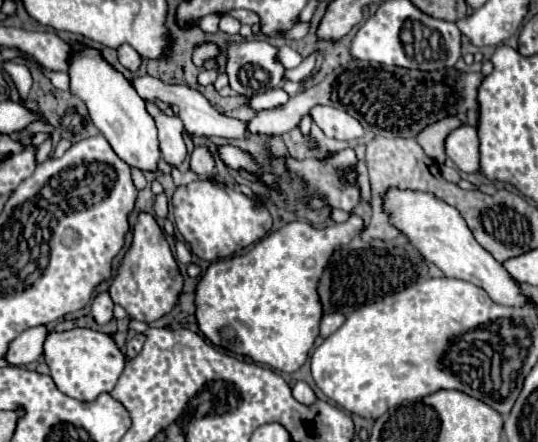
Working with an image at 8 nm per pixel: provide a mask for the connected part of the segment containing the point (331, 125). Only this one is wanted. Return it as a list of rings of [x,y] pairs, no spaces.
[[[316,107],[312,109],[314,123],[328,135],[340,141],[354,141],[364,137],[364,127],[346,111],[334,107]]]

